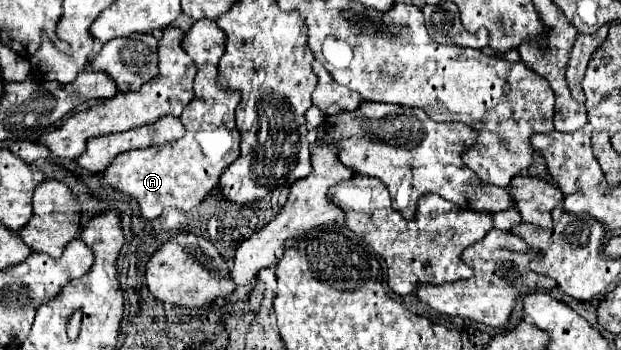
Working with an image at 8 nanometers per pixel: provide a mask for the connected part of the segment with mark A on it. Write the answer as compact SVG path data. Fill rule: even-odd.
M200 19L186 33L184 49L198 67L194 79L196 97L180 115L186 135L164 145L122 153L102 173L102 183L134 199L142 207L144 219L156 219L168 207L184 211L194 209L218 187L224 169L240 155L240 133L234 123L240 91L230 91L218 85L218 61L224 51L224 33L216 27L216 21Z

